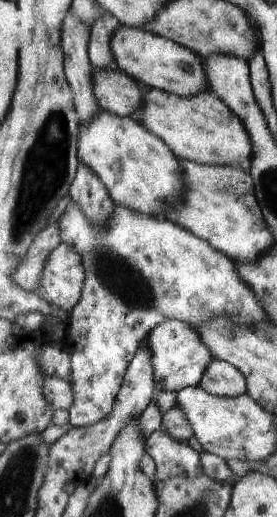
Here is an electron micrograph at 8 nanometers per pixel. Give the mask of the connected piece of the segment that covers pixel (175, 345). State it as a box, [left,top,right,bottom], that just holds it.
[145,319,215,392]

